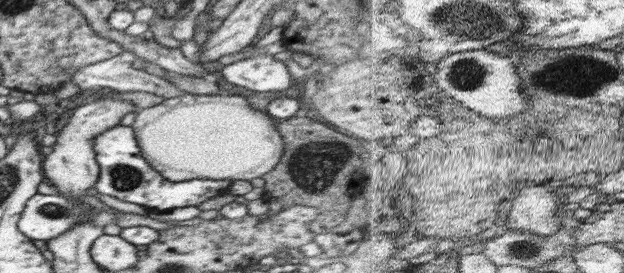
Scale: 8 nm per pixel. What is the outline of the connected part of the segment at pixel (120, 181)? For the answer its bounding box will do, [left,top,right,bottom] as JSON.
[93,125,232,212]

